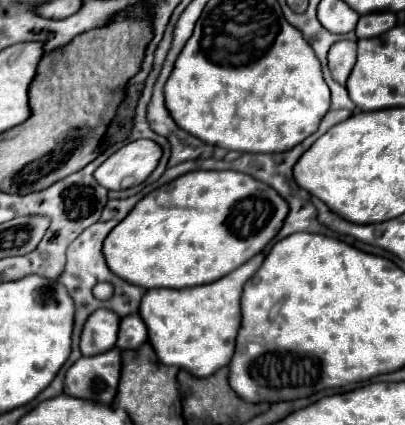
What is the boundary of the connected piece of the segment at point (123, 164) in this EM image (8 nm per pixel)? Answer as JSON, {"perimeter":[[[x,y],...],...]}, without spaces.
{"perimeter":[[[153,140],[129,142],[95,170],[95,180],[107,190],[121,190],[121,180],[125,176],[135,176],[137,182],[147,180],[147,176],[157,168],[159,158],[161,148]]]}

